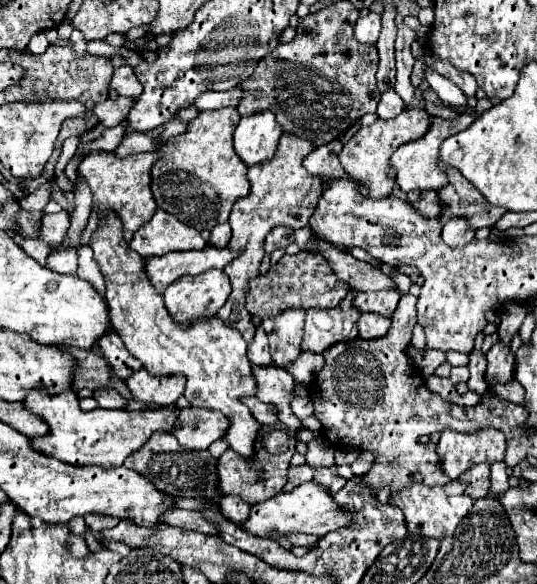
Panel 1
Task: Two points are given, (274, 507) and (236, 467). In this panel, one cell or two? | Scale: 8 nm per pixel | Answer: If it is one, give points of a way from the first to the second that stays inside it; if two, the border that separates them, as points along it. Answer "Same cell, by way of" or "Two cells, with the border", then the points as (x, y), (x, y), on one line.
Two cells, with the border (251, 505), (266, 502), (267, 500), (269, 500), (269, 498), (272, 498), (275, 494), (278, 494), (282, 491)

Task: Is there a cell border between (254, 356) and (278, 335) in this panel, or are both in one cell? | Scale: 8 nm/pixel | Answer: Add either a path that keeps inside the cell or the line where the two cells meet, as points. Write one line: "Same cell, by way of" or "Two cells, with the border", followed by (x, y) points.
Two cells, with the border (261, 325), (263, 325), (263, 328), (265, 329), (265, 332), (268, 336), (268, 345), (270, 348), (271, 358), (273, 359), (274, 365)

